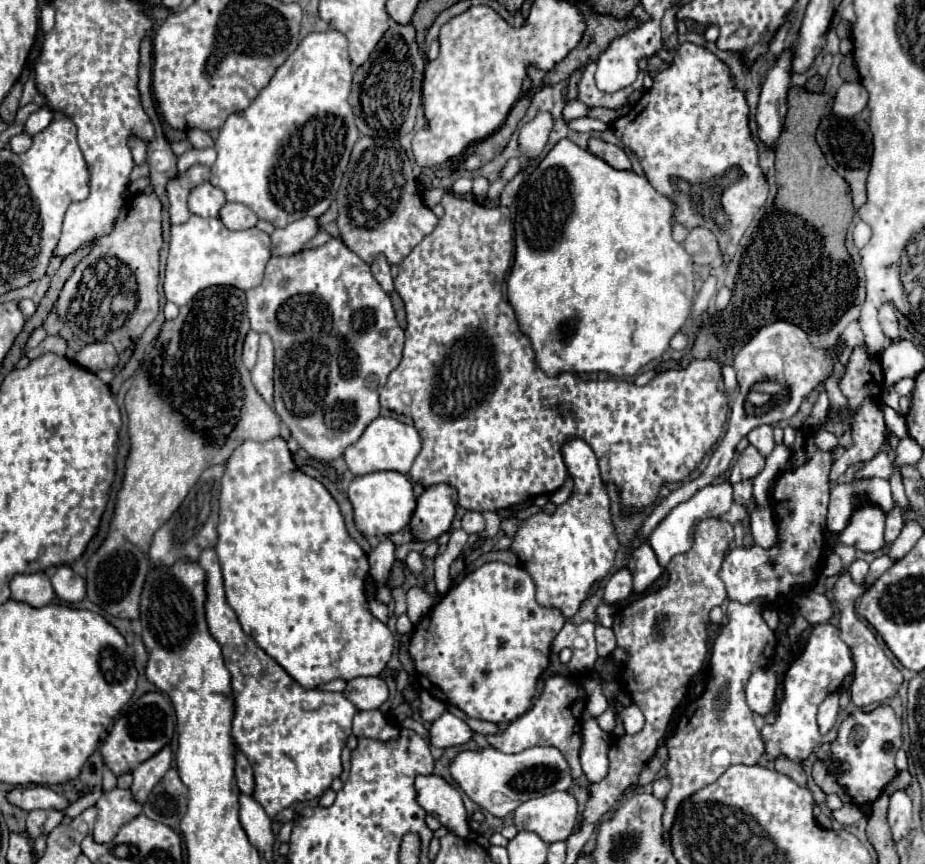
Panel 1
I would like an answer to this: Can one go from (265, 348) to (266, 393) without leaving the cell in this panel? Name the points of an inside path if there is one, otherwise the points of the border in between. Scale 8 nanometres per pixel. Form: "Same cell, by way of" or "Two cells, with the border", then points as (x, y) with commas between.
Same cell, by way of (258, 370)

